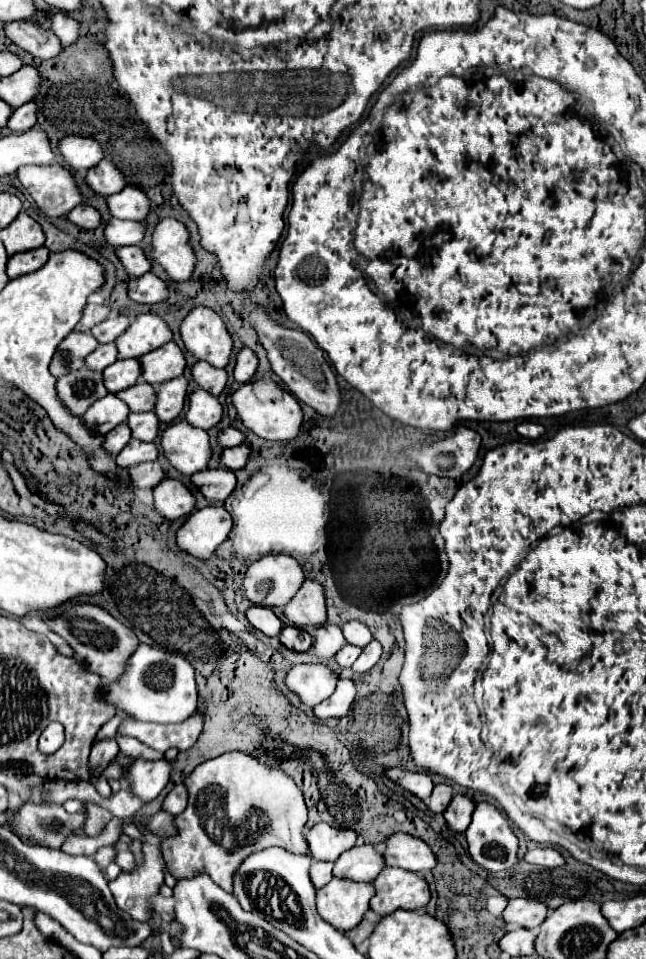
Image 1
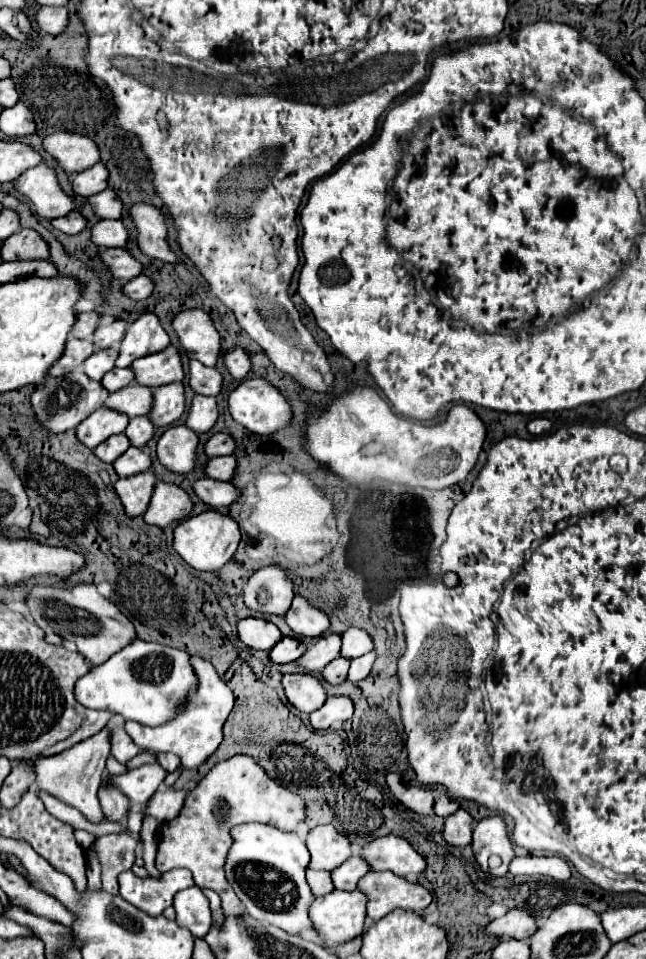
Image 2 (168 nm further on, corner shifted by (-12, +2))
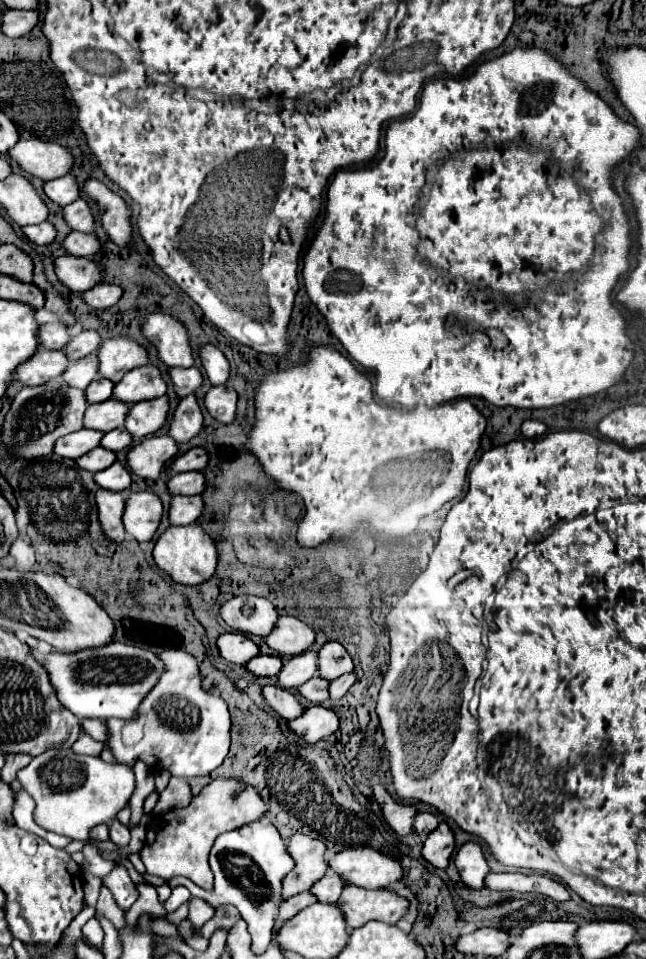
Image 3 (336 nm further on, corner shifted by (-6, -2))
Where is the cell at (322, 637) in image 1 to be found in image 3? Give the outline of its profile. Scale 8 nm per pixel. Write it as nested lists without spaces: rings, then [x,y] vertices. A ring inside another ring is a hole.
[[[305,651],[283,663],[281,671],[277,673],[277,681],[283,689],[291,689],[309,681],[313,675],[317,675],[317,653]]]

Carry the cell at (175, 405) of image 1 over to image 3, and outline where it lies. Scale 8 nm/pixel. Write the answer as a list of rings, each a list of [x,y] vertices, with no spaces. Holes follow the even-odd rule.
[[[165,395],[161,399],[135,403],[133,407],[129,407],[129,413],[125,417],[125,429],[131,433],[133,439],[153,435],[163,427],[167,419],[167,411],[169,411],[169,403]]]

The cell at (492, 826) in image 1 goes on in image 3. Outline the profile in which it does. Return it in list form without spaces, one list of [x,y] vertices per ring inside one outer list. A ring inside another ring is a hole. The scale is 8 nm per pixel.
[[[467,841],[455,855],[455,865],[459,871],[459,877],[463,881],[463,885],[471,887],[471,889],[481,889],[483,887],[483,879],[489,873],[487,861],[483,857],[483,849],[481,845],[477,845],[475,841]]]

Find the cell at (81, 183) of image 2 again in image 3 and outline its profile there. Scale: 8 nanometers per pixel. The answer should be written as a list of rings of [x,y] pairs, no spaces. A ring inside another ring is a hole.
[[[65,175],[65,177],[59,177],[59,179],[47,181],[43,185],[43,191],[53,203],[57,203],[61,207],[73,203],[79,197],[79,187],[77,187],[73,175]]]

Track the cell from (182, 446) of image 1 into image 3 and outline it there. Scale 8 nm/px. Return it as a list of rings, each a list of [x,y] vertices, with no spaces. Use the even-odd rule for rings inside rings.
[[[169,435],[149,437],[127,451],[127,467],[143,479],[159,479],[165,463],[177,455],[177,443]]]

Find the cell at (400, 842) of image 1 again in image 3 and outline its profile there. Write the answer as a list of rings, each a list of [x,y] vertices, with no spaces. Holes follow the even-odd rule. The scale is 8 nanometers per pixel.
[[[351,847],[339,851],[327,865],[347,883],[363,889],[385,889],[389,883],[399,881],[403,871],[395,859],[369,849]]]

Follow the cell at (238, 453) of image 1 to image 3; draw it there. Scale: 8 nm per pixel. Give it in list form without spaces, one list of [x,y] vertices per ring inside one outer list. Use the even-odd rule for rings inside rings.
[[[199,471],[173,475],[167,481],[167,491],[173,497],[175,495],[199,495],[203,489],[205,489],[205,479],[201,479],[201,473]]]

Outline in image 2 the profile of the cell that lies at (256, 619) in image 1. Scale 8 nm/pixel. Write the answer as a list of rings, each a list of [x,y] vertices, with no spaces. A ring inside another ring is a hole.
[[[247,617],[239,621],[239,637],[251,649],[269,651],[277,641],[281,641],[283,635],[279,627],[271,621],[259,617]]]

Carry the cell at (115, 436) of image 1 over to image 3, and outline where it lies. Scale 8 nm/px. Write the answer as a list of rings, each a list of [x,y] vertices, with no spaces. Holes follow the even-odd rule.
[[[95,447],[93,451],[89,451],[87,455],[75,459],[75,463],[81,467],[81,469],[87,469],[91,473],[97,473],[97,471],[103,471],[107,467],[111,467],[115,461],[115,453],[113,451],[105,451],[103,447]]]

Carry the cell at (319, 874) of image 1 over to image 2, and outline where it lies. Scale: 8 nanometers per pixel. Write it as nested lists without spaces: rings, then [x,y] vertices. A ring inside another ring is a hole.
[[[307,869],[307,883],[311,885],[311,891],[313,891],[313,895],[317,895],[317,897],[327,895],[327,893],[331,893],[331,891],[335,889],[329,871]]]

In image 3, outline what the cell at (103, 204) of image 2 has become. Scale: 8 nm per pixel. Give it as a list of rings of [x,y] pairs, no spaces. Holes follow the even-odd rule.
[[[79,197],[75,203],[63,207],[63,219],[73,231],[81,231],[81,233],[93,231],[93,213],[83,197]]]

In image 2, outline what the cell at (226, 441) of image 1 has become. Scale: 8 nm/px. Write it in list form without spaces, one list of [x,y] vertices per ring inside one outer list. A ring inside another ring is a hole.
[[[221,431],[221,433],[215,433],[207,445],[205,445],[205,453],[209,457],[217,457],[217,455],[231,455],[231,451],[235,451],[235,439],[231,433],[227,431]]]

